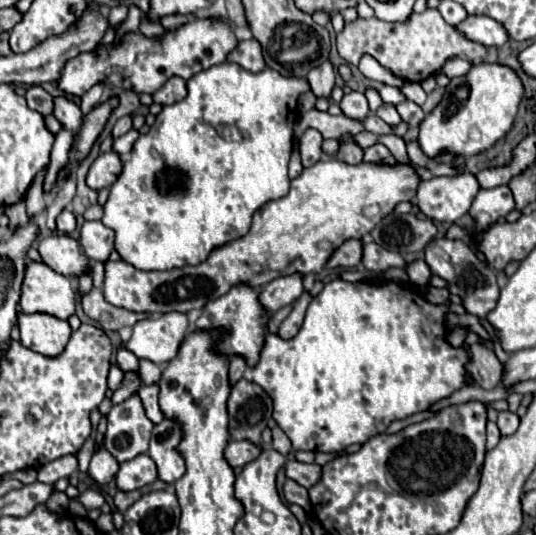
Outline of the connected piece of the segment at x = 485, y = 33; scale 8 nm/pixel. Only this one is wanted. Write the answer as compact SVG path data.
M469 16L457 24L457 30L485 46L503 46L509 40L509 32L505 32L505 28L501 28L501 24L489 16Z

